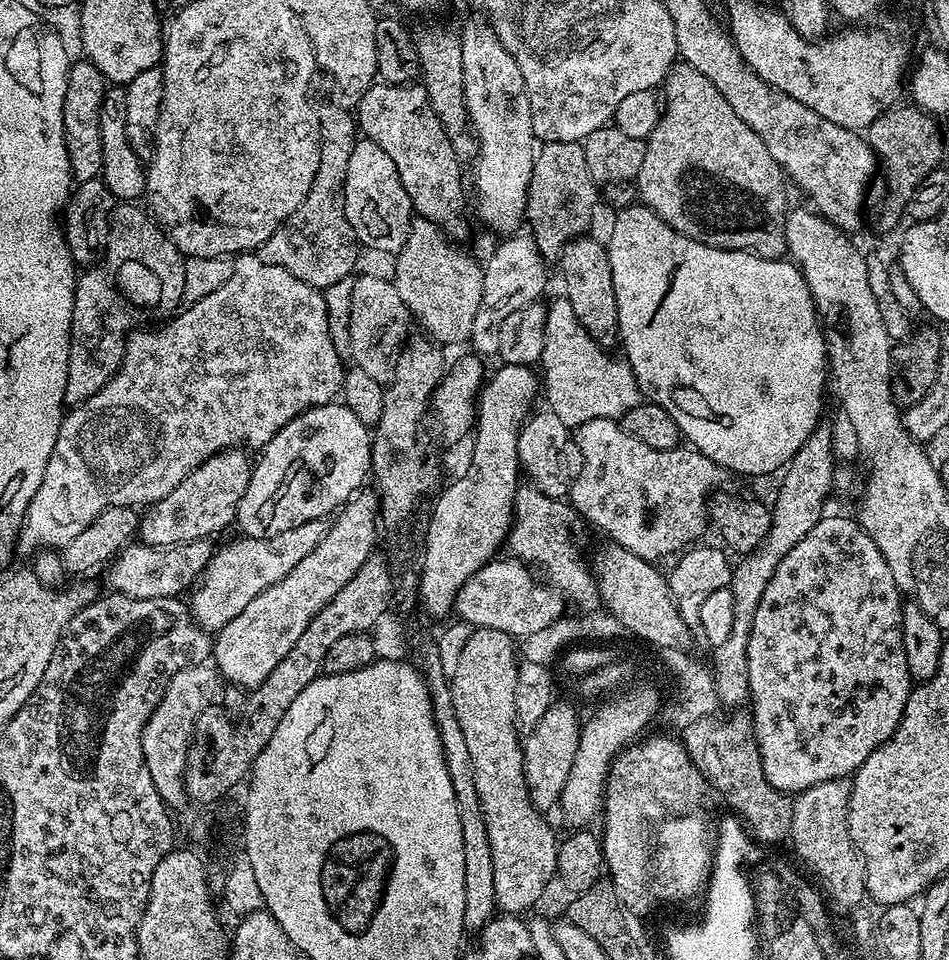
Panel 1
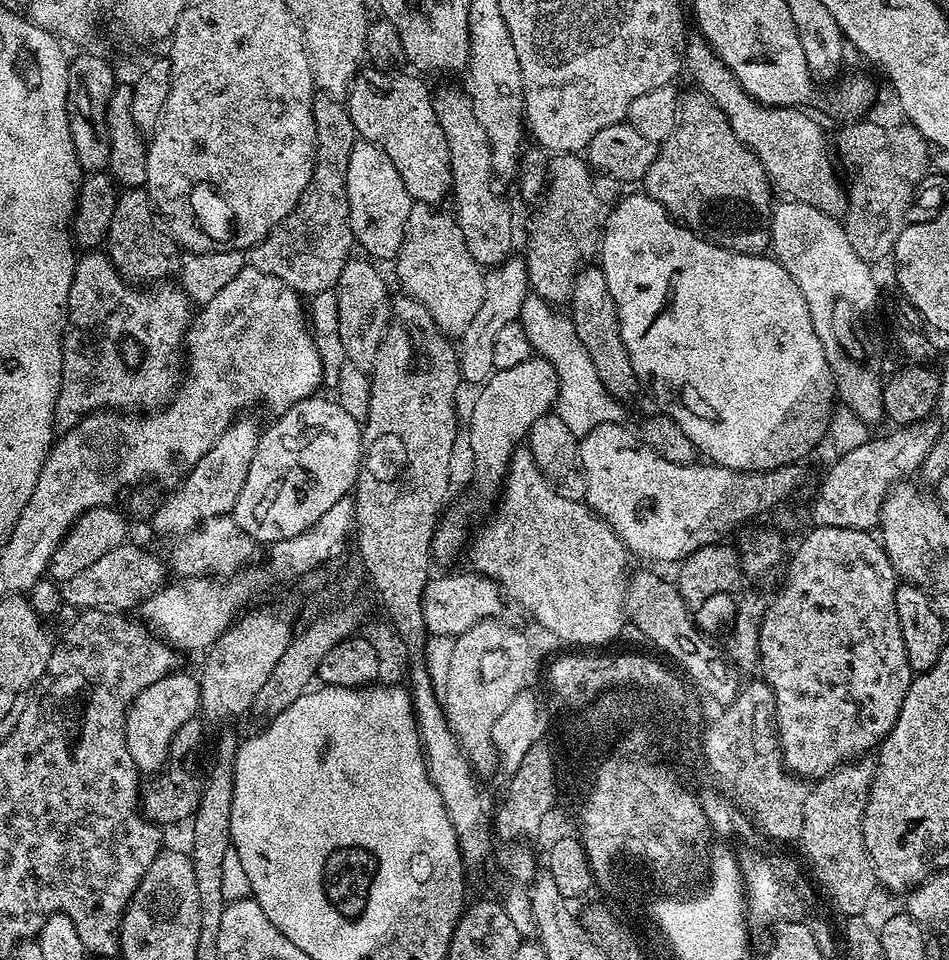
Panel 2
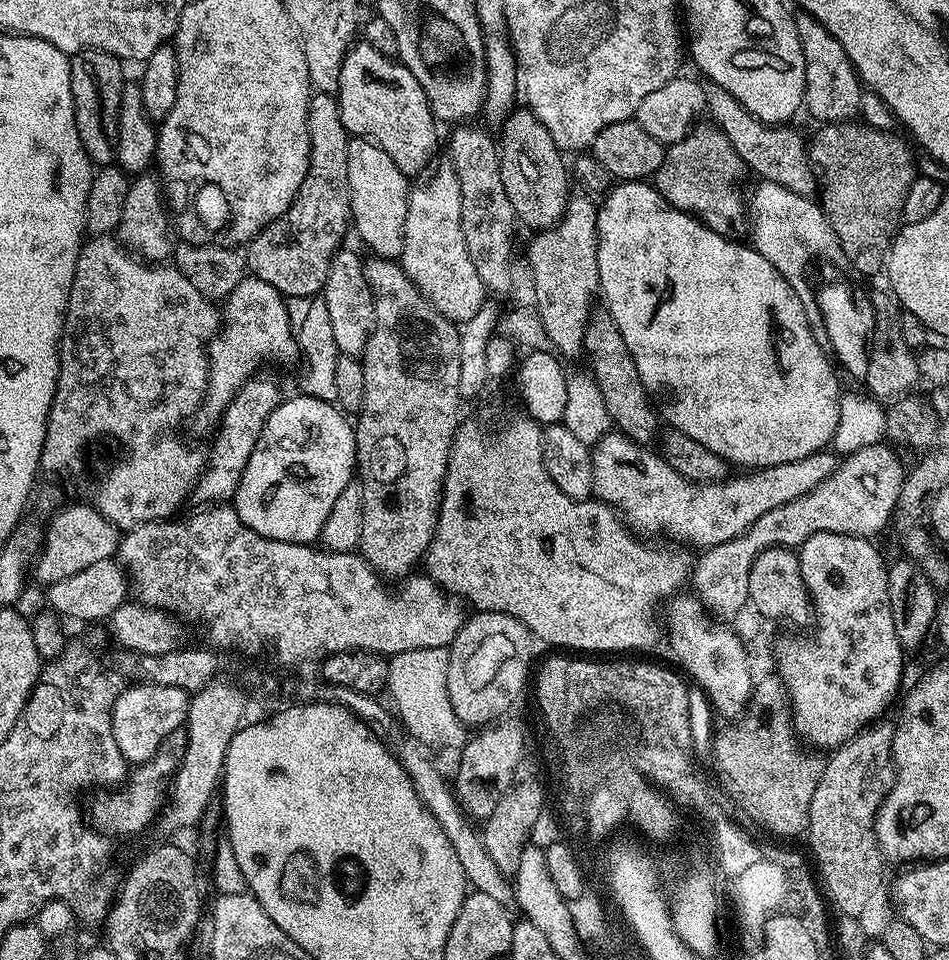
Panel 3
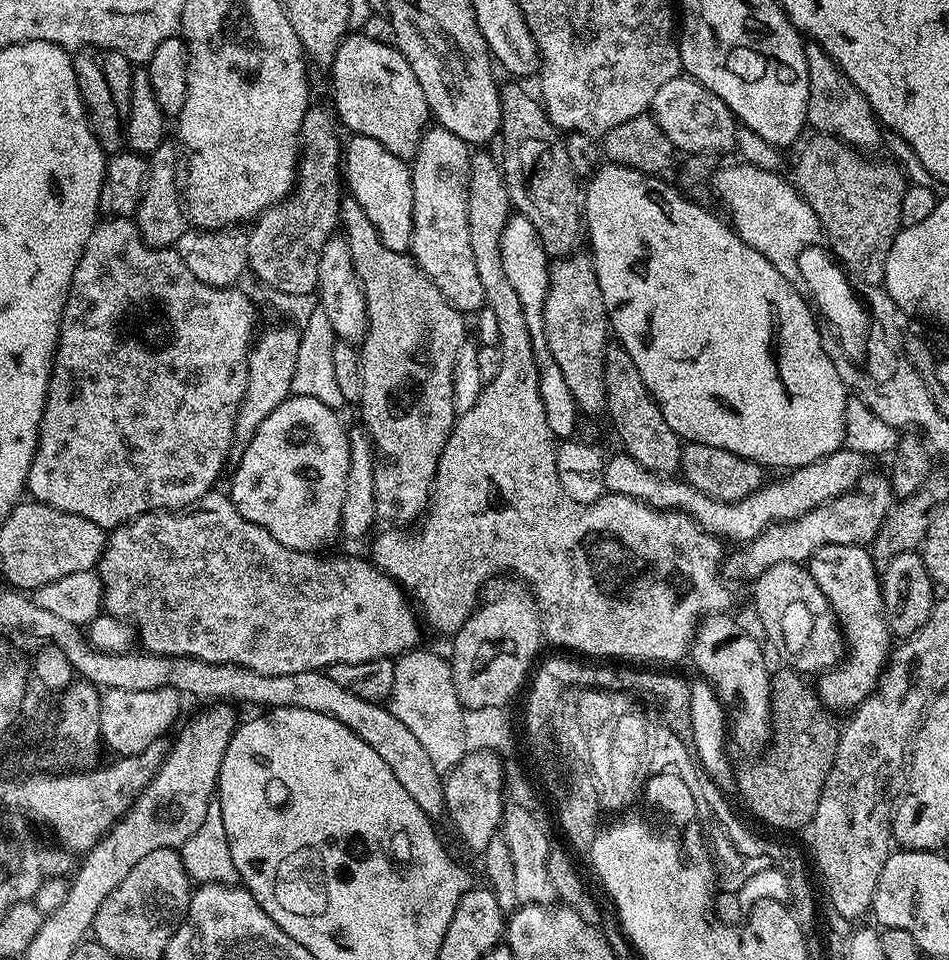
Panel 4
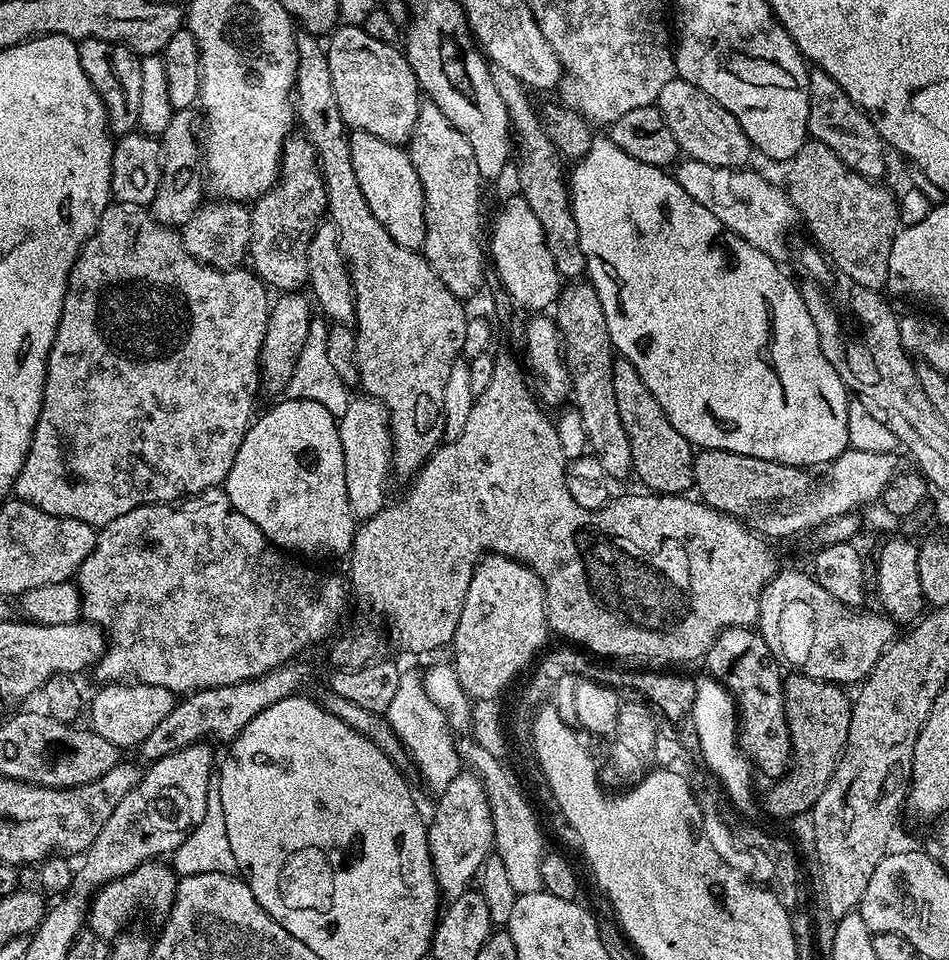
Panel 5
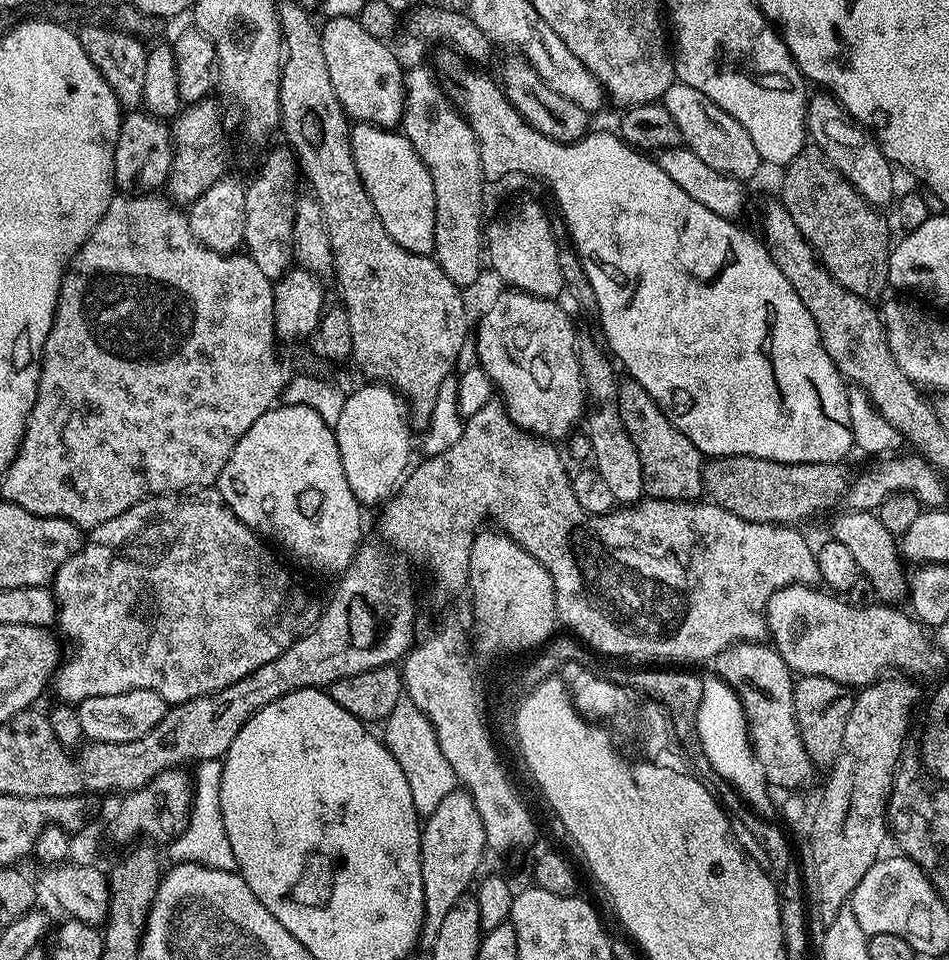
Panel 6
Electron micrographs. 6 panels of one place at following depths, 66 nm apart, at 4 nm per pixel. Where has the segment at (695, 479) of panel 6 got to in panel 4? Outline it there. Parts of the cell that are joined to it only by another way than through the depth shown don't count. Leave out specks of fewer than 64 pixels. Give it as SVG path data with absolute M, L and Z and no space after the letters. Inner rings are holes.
M618 342L609 343L604 352L604 381L606 382L606 416L612 419L612 428L618 439L624 443L623 451L634 458L642 467L662 476L671 477L679 473L682 458L680 435L670 430L670 422L662 418L662 410L656 405L656 399L650 394L634 358Z

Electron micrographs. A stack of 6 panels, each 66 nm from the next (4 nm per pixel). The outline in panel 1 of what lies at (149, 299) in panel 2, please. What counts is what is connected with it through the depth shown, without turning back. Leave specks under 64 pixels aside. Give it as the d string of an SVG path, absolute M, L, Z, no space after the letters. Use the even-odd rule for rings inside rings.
M96 270L81 271L72 289L72 327L68 333L68 373L64 387L64 403L68 406L81 404L93 396L116 373L122 359L122 337L129 331L125 301L103 271L92 271Z

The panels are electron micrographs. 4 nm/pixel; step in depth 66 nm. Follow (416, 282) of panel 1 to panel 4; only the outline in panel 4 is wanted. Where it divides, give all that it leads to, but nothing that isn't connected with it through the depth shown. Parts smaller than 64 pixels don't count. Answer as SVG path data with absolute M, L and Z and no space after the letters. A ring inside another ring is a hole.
M439 126L424 129L420 149L410 161L414 186L414 230L410 255L416 265L428 275L430 282L442 290L442 294L459 312L475 314L485 307L482 282L474 266L474 250L470 248L470 218L468 217L468 187L470 186L470 146L458 134Z

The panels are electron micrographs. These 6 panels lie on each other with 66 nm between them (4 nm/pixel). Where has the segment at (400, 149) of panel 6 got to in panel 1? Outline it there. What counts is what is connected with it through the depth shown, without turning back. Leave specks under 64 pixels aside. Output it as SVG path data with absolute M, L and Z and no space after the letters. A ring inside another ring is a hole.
M367 138L357 139L350 154L350 166L346 166L344 183L344 209L357 241L372 252L395 254L402 250L408 237L408 229L414 219L412 199L394 170L394 162L382 146L370 142Z

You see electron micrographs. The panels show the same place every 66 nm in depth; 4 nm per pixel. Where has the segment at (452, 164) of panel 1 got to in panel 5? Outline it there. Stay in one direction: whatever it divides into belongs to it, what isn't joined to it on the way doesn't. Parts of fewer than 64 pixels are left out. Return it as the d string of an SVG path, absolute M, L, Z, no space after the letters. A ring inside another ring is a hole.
M345 23L327 37L326 51L334 98L338 98L338 110L345 125L358 132L374 134L374 138L382 138L382 142L407 145L414 122L418 122L422 93L403 51L396 44L370 38L363 26Z

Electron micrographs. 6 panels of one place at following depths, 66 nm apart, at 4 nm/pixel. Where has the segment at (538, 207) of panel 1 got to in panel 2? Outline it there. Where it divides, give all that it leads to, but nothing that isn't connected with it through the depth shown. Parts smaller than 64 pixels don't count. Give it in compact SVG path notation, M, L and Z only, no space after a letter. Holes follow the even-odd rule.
M556 154L547 161L547 189L540 209L528 220L528 253L522 256L528 265L528 281L535 295L550 306L567 305L572 299L576 275L597 255L602 239L602 205L594 192L594 172L580 154Z

